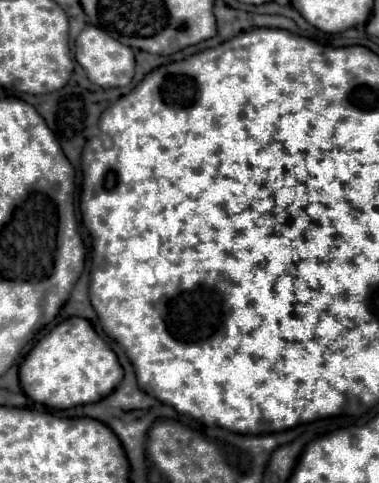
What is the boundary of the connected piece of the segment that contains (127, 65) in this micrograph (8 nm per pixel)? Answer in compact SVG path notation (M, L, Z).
M87 26L75 42L75 60L83 66L87 78L101 86L101 88L117 88L117 86L127 86L133 78L135 70L135 56L133 50L127 48L125 44L119 44L119 40L107 36L107 32Z

